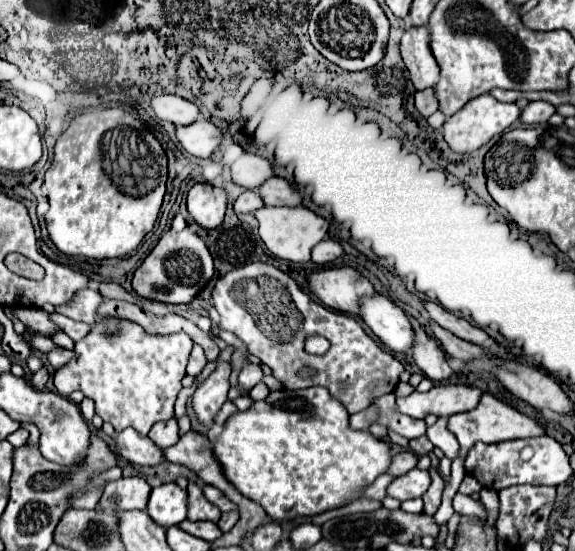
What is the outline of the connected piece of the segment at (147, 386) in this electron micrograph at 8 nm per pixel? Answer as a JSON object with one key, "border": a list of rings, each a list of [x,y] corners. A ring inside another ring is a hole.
{"border":[[[97,318],[89,334],[75,342],[75,356],[55,370],[53,384],[61,396],[81,390],[95,402],[95,412],[113,424],[115,432],[131,426],[147,436],[155,422],[173,418],[173,404],[183,388],[181,380],[191,348],[193,340],[183,332],[153,336],[125,318]]]}

